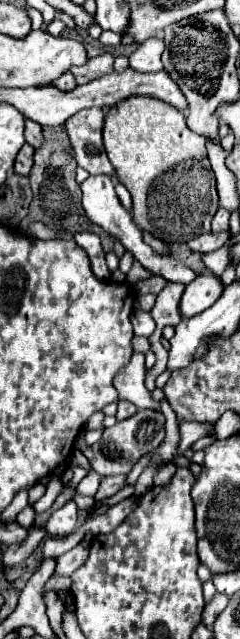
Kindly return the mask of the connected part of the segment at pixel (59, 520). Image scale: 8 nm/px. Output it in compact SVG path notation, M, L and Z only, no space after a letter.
M68 501L64 507L56 509L48 523L46 523L46 537L52 535L52 537L64 537L64 535L70 535L74 529L76 529L76 513L78 513L78 507L74 501Z

